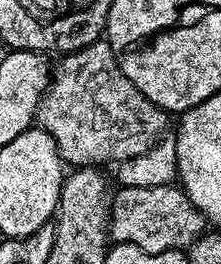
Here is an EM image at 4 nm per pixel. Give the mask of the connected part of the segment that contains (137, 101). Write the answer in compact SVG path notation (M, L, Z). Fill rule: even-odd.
M107 40L59 58L35 120L54 139L60 160L72 167L100 167L103 161L119 163L150 151L165 136L166 114L158 108L118 67Z

